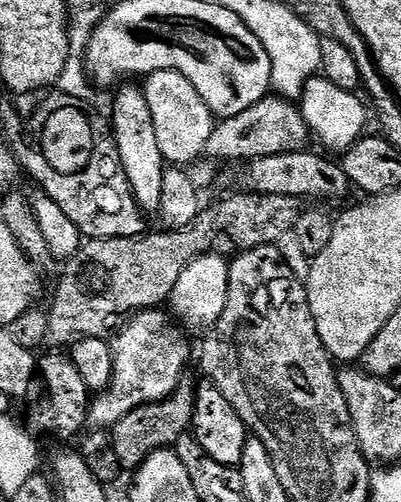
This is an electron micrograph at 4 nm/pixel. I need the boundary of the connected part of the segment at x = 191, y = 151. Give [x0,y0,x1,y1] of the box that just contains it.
[143,72,215,166]

